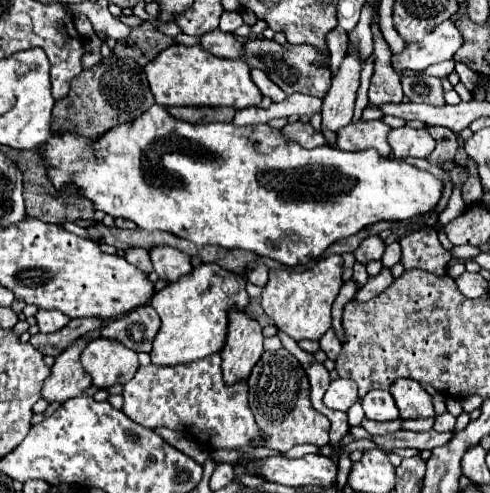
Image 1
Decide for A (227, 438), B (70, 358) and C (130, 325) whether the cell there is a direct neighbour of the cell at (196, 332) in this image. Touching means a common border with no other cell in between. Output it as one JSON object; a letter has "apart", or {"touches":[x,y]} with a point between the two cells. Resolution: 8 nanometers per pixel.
{"A":{"touches":[185,362]},"B":"apart","C":{"touches":[159,326]}}

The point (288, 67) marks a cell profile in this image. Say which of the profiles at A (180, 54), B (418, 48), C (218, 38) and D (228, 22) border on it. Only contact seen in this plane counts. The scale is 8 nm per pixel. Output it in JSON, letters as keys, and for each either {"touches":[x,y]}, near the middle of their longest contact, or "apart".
{"A":{"touches":[246,63]},"B":"apart","C":{"touches":[246,51]},"D":"apart"}

